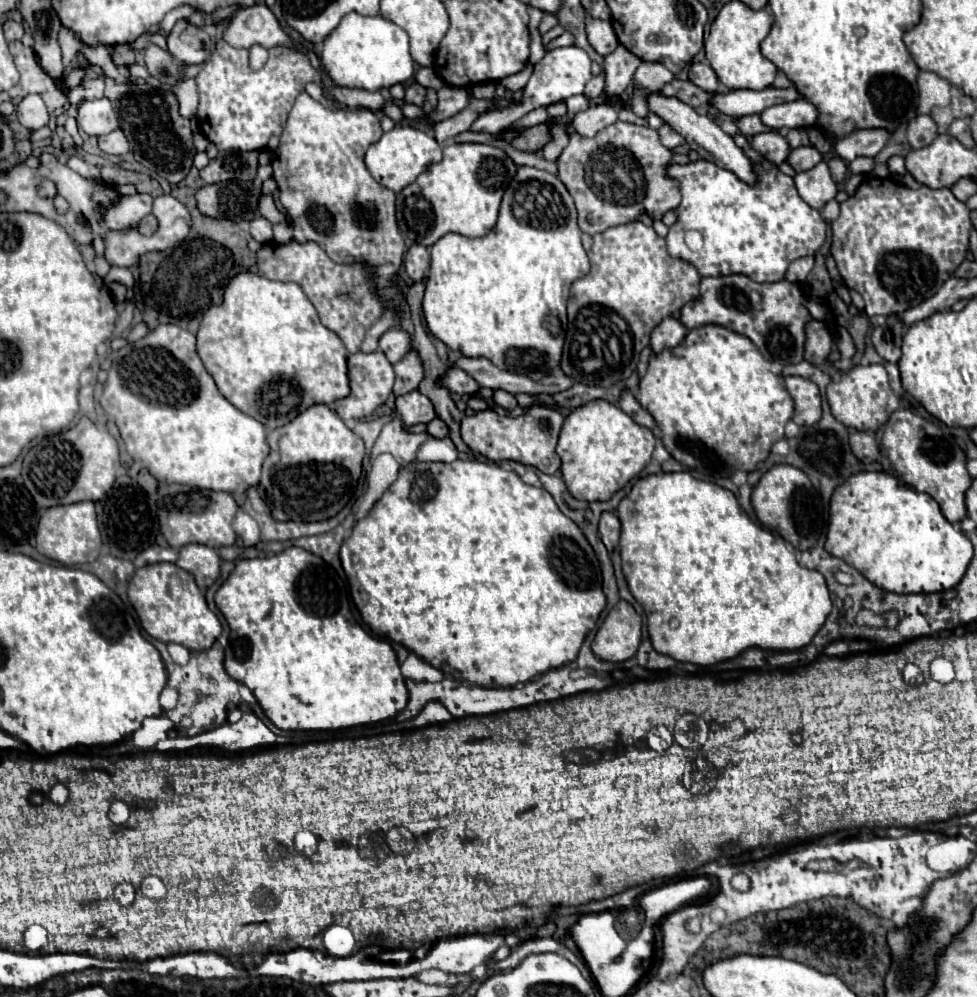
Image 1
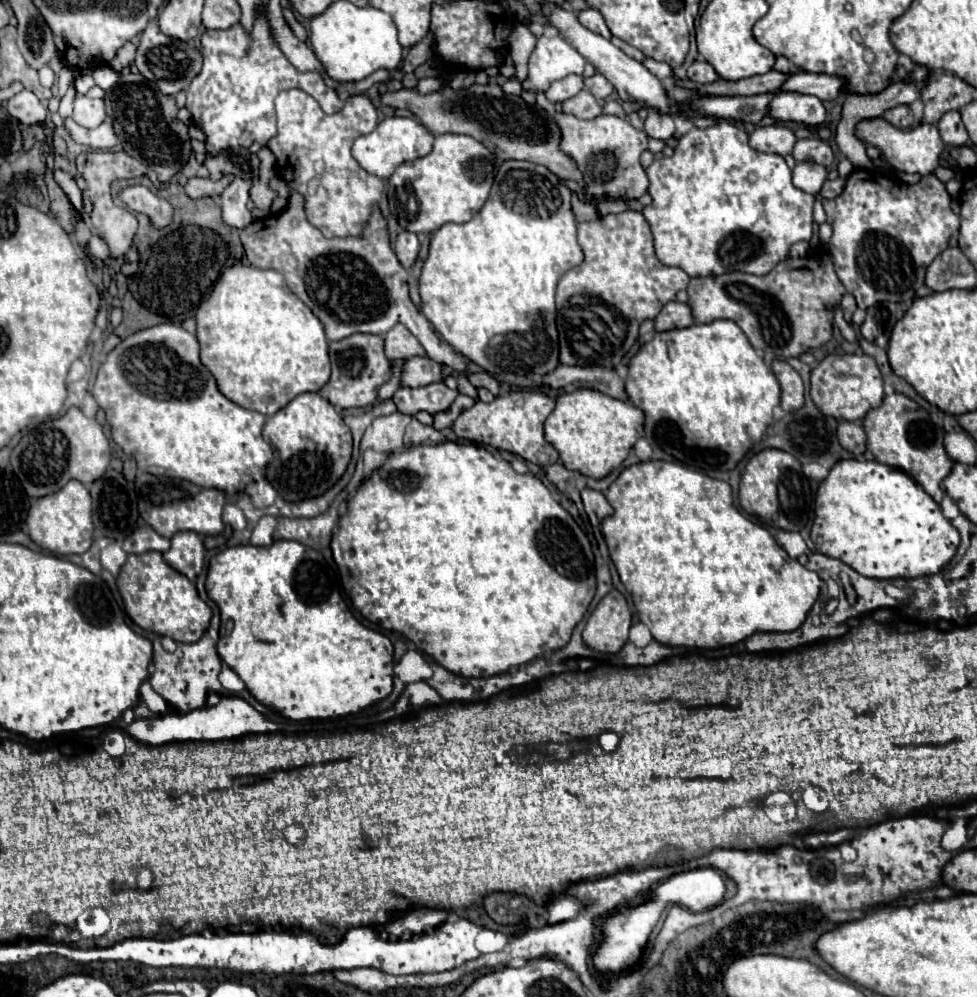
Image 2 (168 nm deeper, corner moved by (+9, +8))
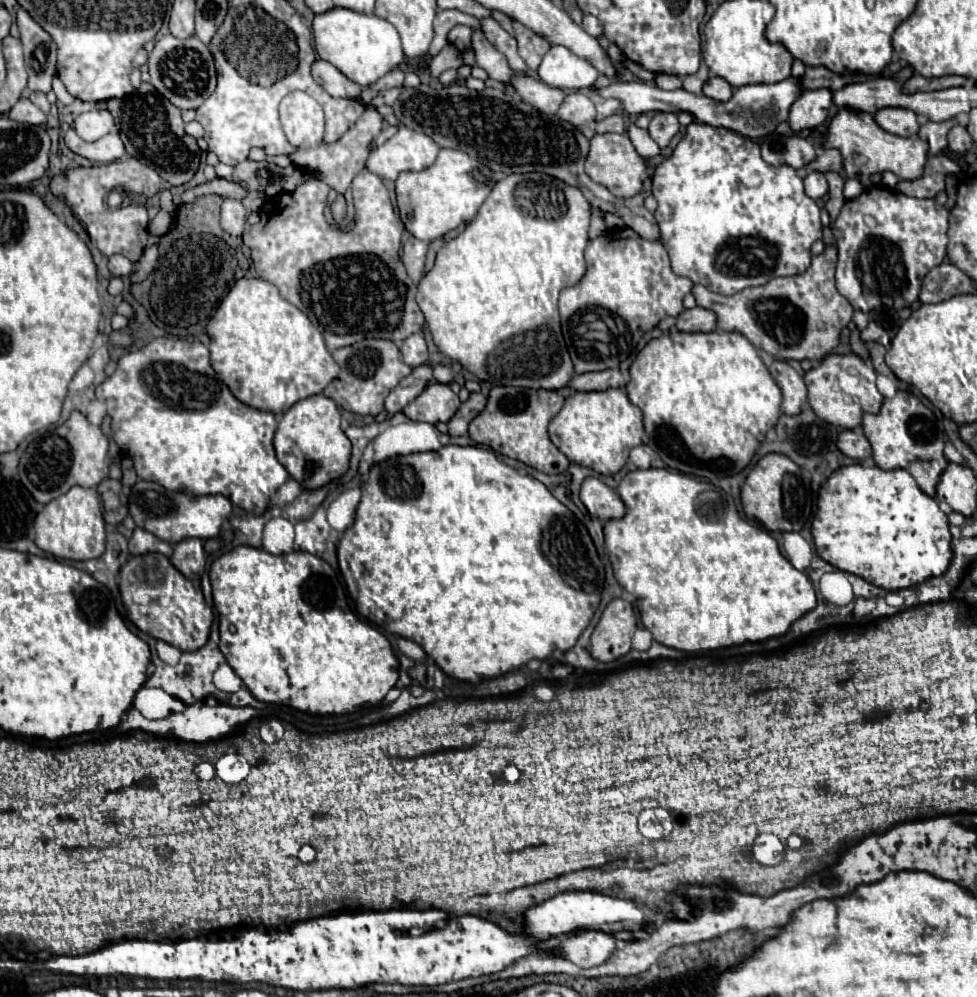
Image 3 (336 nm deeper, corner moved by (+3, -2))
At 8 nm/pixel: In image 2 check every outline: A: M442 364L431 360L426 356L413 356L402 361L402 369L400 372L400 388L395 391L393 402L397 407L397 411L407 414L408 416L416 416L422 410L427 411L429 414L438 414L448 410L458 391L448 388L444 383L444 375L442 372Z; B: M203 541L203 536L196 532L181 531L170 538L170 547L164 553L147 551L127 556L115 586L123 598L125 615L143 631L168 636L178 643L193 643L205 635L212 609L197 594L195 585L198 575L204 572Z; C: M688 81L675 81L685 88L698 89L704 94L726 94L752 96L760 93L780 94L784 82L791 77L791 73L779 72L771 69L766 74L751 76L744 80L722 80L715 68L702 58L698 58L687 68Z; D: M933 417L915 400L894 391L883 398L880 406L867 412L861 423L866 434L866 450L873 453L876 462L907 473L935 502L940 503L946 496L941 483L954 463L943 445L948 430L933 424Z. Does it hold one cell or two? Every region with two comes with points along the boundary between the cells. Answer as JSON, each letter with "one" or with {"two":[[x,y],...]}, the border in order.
{"A":{"two":[[442,381],[432,381],[418,387],[400,387]]},"B":{"two":[[162,553],[162,557],[168,563],[194,583]]},"C":{"two":[[720,79],[706,84],[699,84],[692,80],[688,81]]},"D":"one"}

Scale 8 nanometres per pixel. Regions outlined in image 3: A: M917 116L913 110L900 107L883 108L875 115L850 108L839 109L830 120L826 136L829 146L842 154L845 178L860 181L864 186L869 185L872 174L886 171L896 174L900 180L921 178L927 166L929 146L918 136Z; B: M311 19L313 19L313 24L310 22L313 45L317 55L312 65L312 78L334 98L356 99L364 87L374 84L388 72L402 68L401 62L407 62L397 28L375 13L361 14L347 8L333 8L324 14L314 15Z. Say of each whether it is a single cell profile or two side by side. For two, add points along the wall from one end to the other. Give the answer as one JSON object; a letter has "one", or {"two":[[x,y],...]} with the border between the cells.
{"A":{"two":[[874,115],[874,119],[891,133],[902,136],[917,135]]},"B":{"two":[[317,56],[332,63],[351,81],[364,86]]}}

